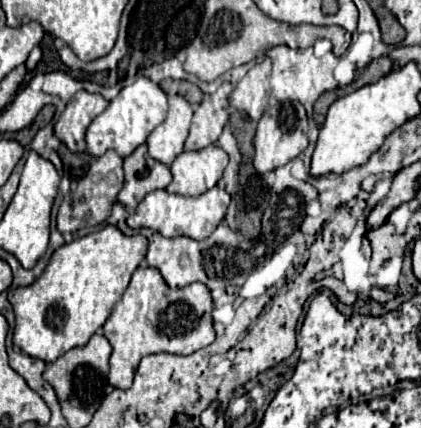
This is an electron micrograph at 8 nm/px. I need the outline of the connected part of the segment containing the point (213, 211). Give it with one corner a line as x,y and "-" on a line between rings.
221,185
205,191
199,197
183,197
183,195
173,195
173,193
167,193
165,189
159,189
159,191
149,193
137,205
137,209
127,219
127,225
131,229
149,227
149,229
153,229
153,231
157,231
157,233
161,233
163,237
169,237
169,239
185,235
189,239
203,241
223,221
227,207
229,207
229,195
227,195
225,187
221,187

